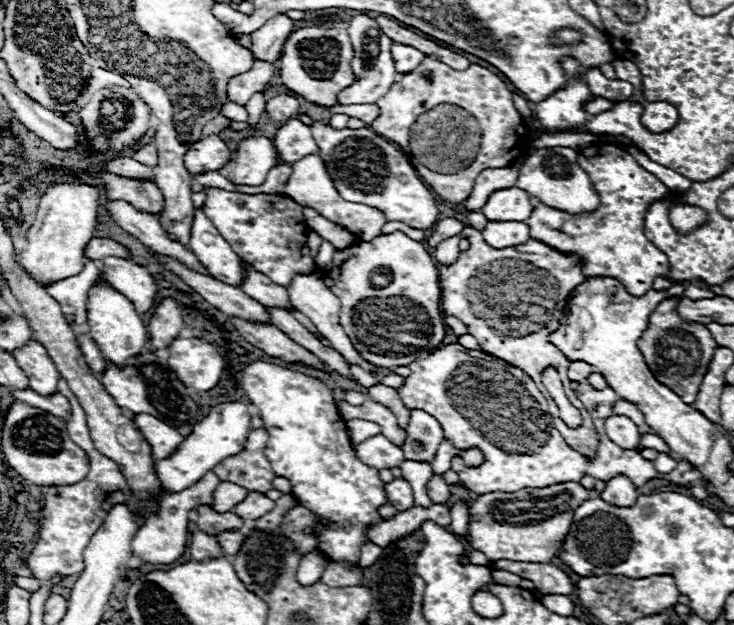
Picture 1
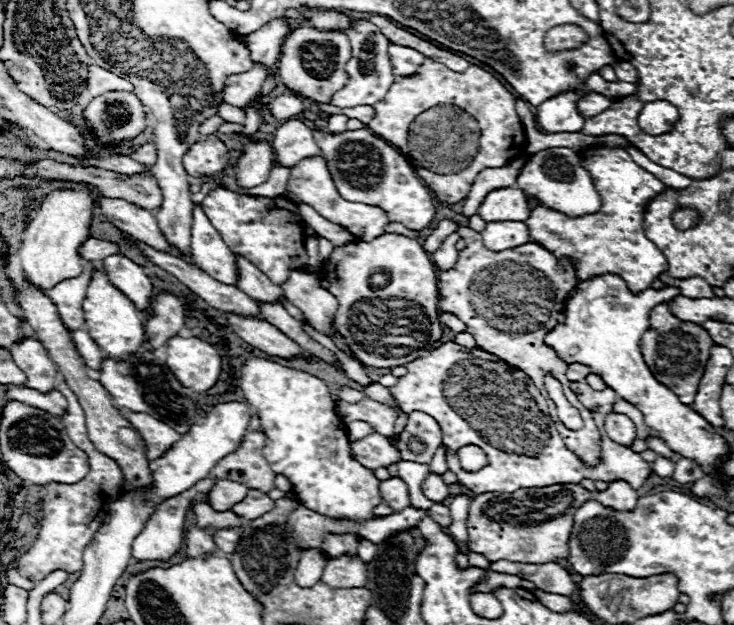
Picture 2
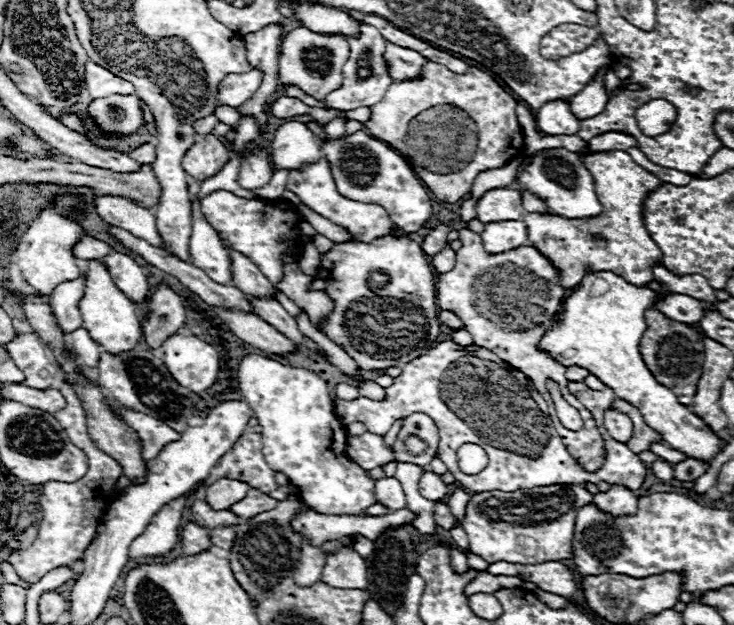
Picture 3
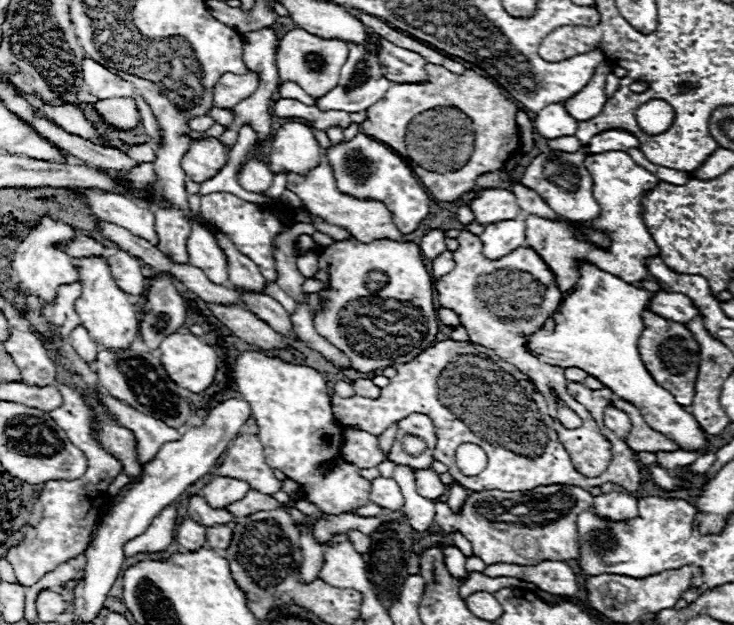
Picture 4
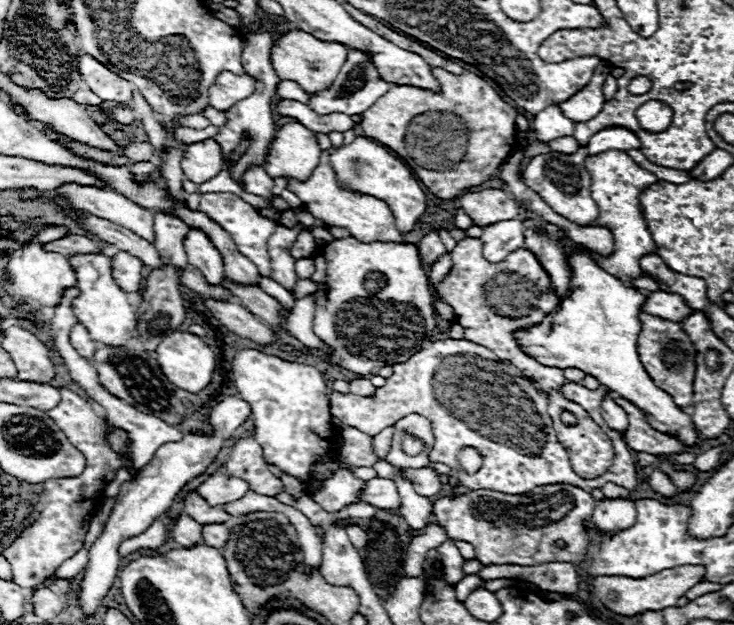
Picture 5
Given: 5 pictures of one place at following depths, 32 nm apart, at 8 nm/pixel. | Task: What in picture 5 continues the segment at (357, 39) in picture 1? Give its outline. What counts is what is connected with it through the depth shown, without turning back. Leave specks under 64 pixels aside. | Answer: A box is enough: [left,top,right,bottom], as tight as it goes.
[310,50,390,116]

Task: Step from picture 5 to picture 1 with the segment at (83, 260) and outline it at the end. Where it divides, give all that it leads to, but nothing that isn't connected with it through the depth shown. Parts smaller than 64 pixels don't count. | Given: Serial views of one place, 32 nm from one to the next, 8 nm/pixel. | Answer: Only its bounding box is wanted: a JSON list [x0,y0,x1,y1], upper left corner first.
[86,284,148,366]

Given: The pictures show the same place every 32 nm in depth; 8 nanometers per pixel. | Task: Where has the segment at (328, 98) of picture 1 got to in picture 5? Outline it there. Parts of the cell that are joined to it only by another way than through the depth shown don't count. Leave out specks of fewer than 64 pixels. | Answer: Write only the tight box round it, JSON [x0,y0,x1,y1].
[272,28,348,94]

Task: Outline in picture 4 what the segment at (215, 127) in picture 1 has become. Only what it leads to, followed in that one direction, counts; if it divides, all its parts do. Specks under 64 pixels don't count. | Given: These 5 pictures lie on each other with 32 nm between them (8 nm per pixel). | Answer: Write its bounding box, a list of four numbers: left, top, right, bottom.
[188,116,215,131]

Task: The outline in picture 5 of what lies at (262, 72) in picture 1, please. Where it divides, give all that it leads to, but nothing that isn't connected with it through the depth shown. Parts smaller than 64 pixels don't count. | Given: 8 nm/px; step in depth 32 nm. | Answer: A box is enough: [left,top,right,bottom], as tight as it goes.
[210,72,256,110]

